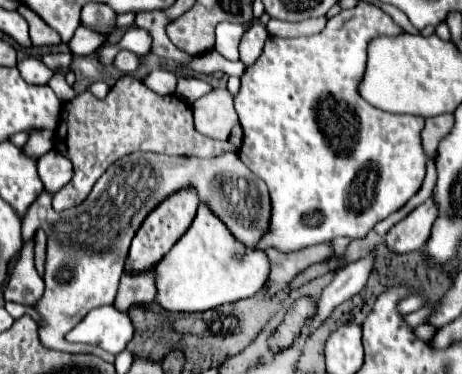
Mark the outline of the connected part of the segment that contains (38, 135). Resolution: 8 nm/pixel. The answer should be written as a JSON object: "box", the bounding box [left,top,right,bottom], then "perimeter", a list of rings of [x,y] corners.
{"box":[23,131,53,157],"perimeter":[[[33,131],[27,145],[23,147],[23,153],[27,157],[41,157],[53,147],[53,131]]]}

